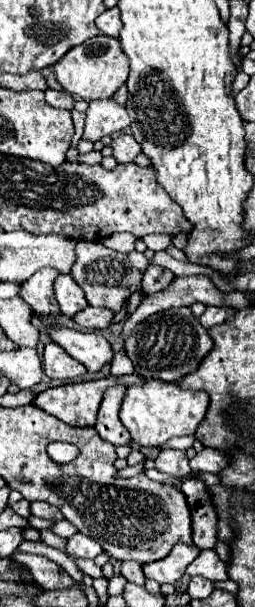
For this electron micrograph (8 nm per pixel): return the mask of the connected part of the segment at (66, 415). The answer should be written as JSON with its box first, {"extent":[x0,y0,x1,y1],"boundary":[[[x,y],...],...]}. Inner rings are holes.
{"extent":[35,377,113,427],"boundary":[[[113,377],[87,383],[71,383],[47,389],[37,395],[35,405],[71,427],[93,427],[99,401]]]}

